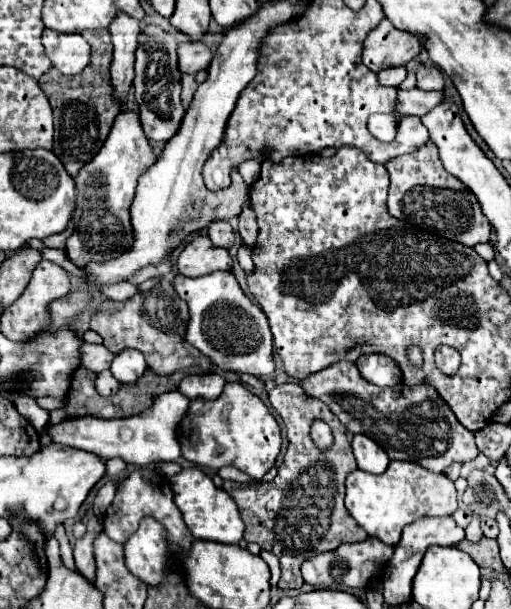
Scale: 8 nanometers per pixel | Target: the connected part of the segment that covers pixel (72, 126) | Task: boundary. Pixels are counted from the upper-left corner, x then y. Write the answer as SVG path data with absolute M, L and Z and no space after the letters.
M95 29L95 31L85 31L83 37L91 37L95 39L95 43L91 45L91 63L83 69L81 75L73 75L73 77L65 77L61 75L57 69L49 69L41 79L41 89L47 95L51 107L53 107L53 115L55 115L55 139L61 145L53 147L53 153L57 153L57 157L61 157L67 173L71 177L77 177L79 169L89 163L97 151L103 147L111 125L121 109L119 101L113 97L113 87L111 87L111 73L109 73L109 65L111 65L111 57L113 57L113 43L111 43L111 35L105 29Z

